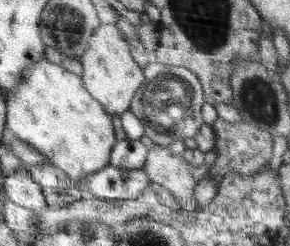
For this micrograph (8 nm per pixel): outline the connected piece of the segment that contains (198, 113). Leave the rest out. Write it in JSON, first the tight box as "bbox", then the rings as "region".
{"bbox":[132,60,207,145],"region":[[[152,60],[151,64],[148,67],[144,67],[145,69],[145,84],[142,85],[140,91],[137,93],[137,96],[134,98],[132,108],[135,111],[135,114],[142,119],[145,123],[145,127],[148,130],[148,137],[152,138],[154,143],[157,145],[168,145],[172,139],[184,140],[185,137],[188,139],[195,138],[198,135],[199,130],[205,125],[205,119],[202,113],[204,106],[206,105],[207,99],[205,96],[205,89],[203,88],[203,83],[200,81],[199,77],[190,69],[184,66],[170,66],[169,64],[162,63],[160,61]]]}

